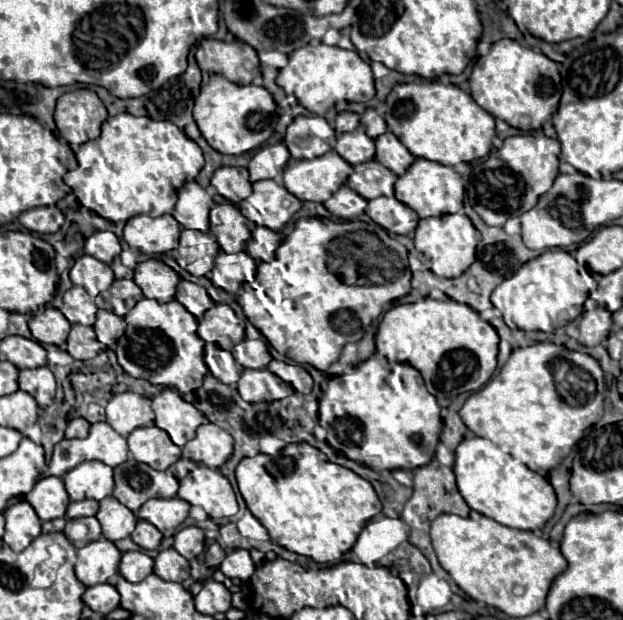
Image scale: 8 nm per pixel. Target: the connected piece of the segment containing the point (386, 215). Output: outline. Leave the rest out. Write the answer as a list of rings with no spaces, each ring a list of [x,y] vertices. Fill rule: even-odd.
[[[387,196],[369,200],[367,214],[373,222],[377,222],[379,226],[383,226],[393,234],[409,234],[415,230],[419,222],[419,216],[409,206],[405,206],[397,198]]]

